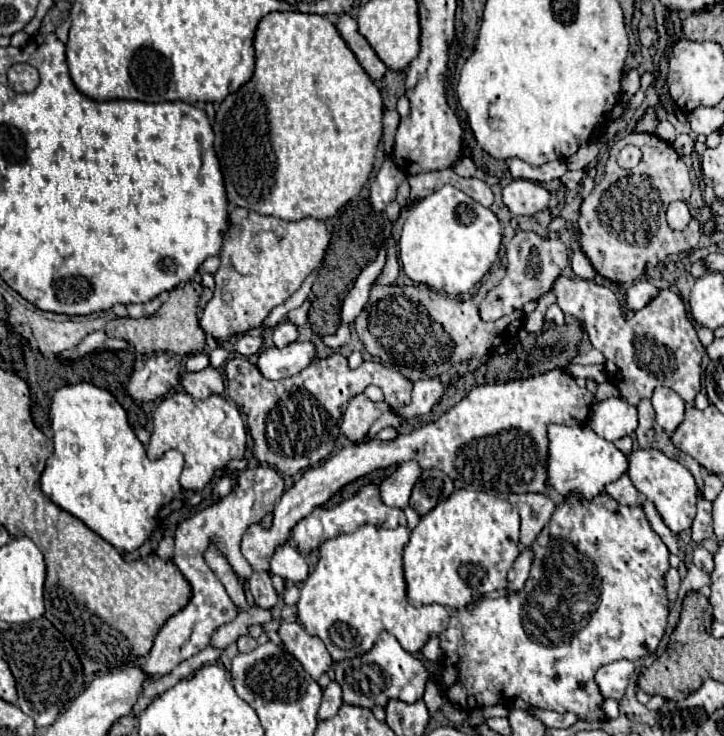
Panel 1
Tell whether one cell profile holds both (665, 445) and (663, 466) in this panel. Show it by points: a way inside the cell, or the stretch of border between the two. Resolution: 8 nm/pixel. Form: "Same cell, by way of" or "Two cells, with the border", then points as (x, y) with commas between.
Two cells, with the border (640, 449), (660, 450), (660, 452), (664, 452), (670, 458), (681, 462), (694, 475), (700, 492)

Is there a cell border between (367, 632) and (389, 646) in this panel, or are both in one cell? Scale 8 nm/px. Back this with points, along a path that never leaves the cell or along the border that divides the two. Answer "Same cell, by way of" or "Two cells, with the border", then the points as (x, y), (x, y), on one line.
Two cells, with the border (341, 662), (342, 660), (357, 658), (369, 652), (383, 631), (387, 631), (395, 636), (404, 650), (409, 652), (409, 654), (413, 654)

